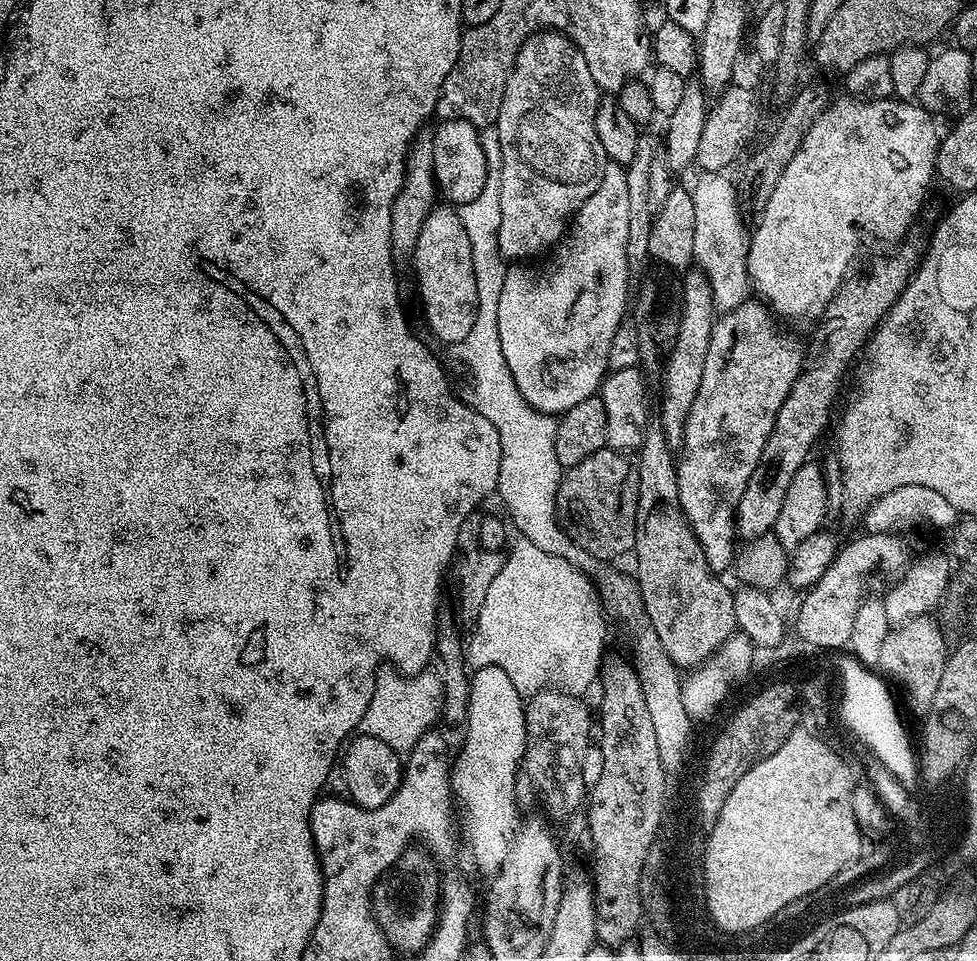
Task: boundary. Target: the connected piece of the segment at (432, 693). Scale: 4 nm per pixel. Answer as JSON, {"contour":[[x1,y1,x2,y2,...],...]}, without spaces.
{"contour":[[384,666,376,673,376,685,372,688,370,706,366,706,366,714,362,714,359,735,372,735,388,743,397,754,407,754,412,747,424,737,425,732,433,727,435,720,441,719,440,703,444,697,444,685,441,677,432,670,422,670,416,676,406,676,403,671,392,666]]}

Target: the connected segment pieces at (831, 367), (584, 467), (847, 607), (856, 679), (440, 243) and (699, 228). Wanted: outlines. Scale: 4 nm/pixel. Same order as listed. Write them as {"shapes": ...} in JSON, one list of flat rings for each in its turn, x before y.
{"shapes":[[[901,243,895,249,897,252,885,264,870,265,868,273,861,280,856,280,853,284,851,282,845,283,836,293,835,298,828,303,824,315,813,327,817,328,812,332,812,341,806,344,798,378,794,382,794,386,790,386,790,394,786,394,786,402,782,402,782,410,778,410,778,418,774,418,770,438,766,438,766,446,762,446,762,458,758,458,758,466,754,470,754,474,750,474,750,482,746,482,746,490,742,490,742,498,736,507,736,534,741,541,750,541,756,536,762,536,775,529,778,510,782,507,782,498,786,498,786,489,789,488,790,481,793,480,794,474,798,474,802,465,809,463,810,456,808,454,828,424,836,394,840,390,840,383,843,382,844,375,848,372,848,363,859,352,861,355,862,349,867,345,872,333,875,332,876,325,894,306,894,302,908,285,908,281,911,280,913,272,916,271,922,259,921,249,918,250,914,245,908,243]],[[599,448,586,462,567,469,561,475,556,491,556,515,569,538,579,548,586,550,598,562,612,562,615,556,624,556,636,547,636,511,638,510,638,470,633,461,628,461,623,451,615,448]],[[868,532,856,536,841,547,832,565,818,578,818,582,803,593,804,601,796,612,796,632,808,644,816,648,840,648,848,644,850,630,854,626,854,614,861,600,865,599,868,583,876,568,885,564,895,574,903,573,910,563,908,548,892,532]],[[850,654,837,658,836,674,840,682,840,716,845,726,896,779,903,781,908,792,915,793,920,783,918,758,902,724,889,683]],[[438,204,428,212,419,230,412,262,424,316,433,336,446,346,457,344,470,334,477,310,473,250,457,209,448,204]],[[701,171,696,185,691,185,690,191,694,198,694,264,699,271,706,274,710,282,710,290,714,298,717,313,723,314,734,310,750,296,750,281,748,278,748,242,749,229,744,229,744,220,740,217,742,205,736,194,736,184,727,180,727,175,718,172]]]}

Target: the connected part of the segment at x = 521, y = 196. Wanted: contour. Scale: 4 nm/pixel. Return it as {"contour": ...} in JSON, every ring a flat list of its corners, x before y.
{"contour":[[541,30,526,38,506,82,502,106,494,125,498,130,498,142,502,142,502,226,498,226,498,250,505,261,524,262,527,256,547,253,560,241,566,225,582,202,598,190,606,163,602,142,598,142,598,130,594,130,594,118,601,99,602,93,594,82,594,74,590,74,582,50,578,50,570,37,555,30]]}

